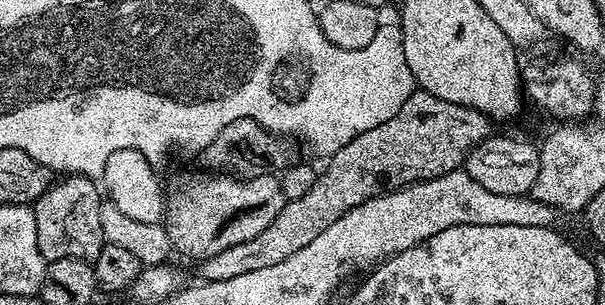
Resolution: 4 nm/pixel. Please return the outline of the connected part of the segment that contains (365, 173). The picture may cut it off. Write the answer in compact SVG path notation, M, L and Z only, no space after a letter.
M414 91L407 103L403 103L403 107L387 119L387 123L379 123L379 127L363 131L363 135L351 139L347 147L328 158L326 165L329 166L320 170L315 187L311 187L311 191L300 199L286 201L283 211L275 215L275 223L271 223L267 231L255 235L255 239L247 239L247 243L227 247L227 251L219 251L219 255L200 262L200 280L235 279L235 275L275 267L275 263L307 247L307 243L327 231L339 215L347 215L351 207L359 207L359 203L384 193L394 193L405 185L430 181L462 168L469 152L490 137L489 125L491 119L486 113L459 103L447 103L447 99L439 99L439 95Z

